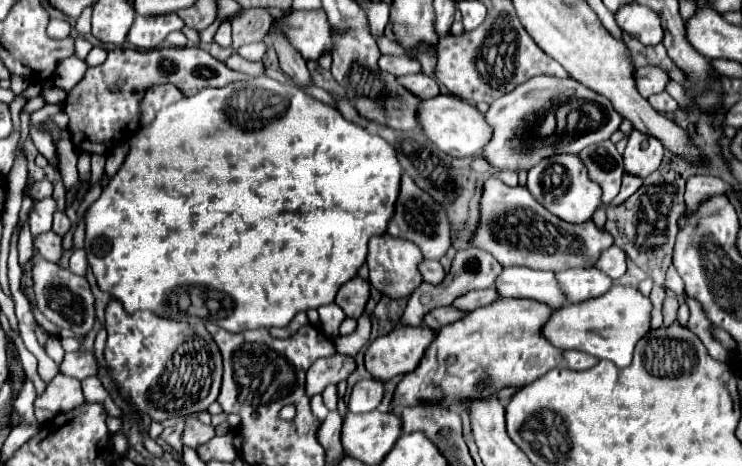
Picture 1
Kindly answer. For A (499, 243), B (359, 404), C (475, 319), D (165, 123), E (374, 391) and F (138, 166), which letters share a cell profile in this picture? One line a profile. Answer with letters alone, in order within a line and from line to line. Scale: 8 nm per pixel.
A
B E
C
D F

